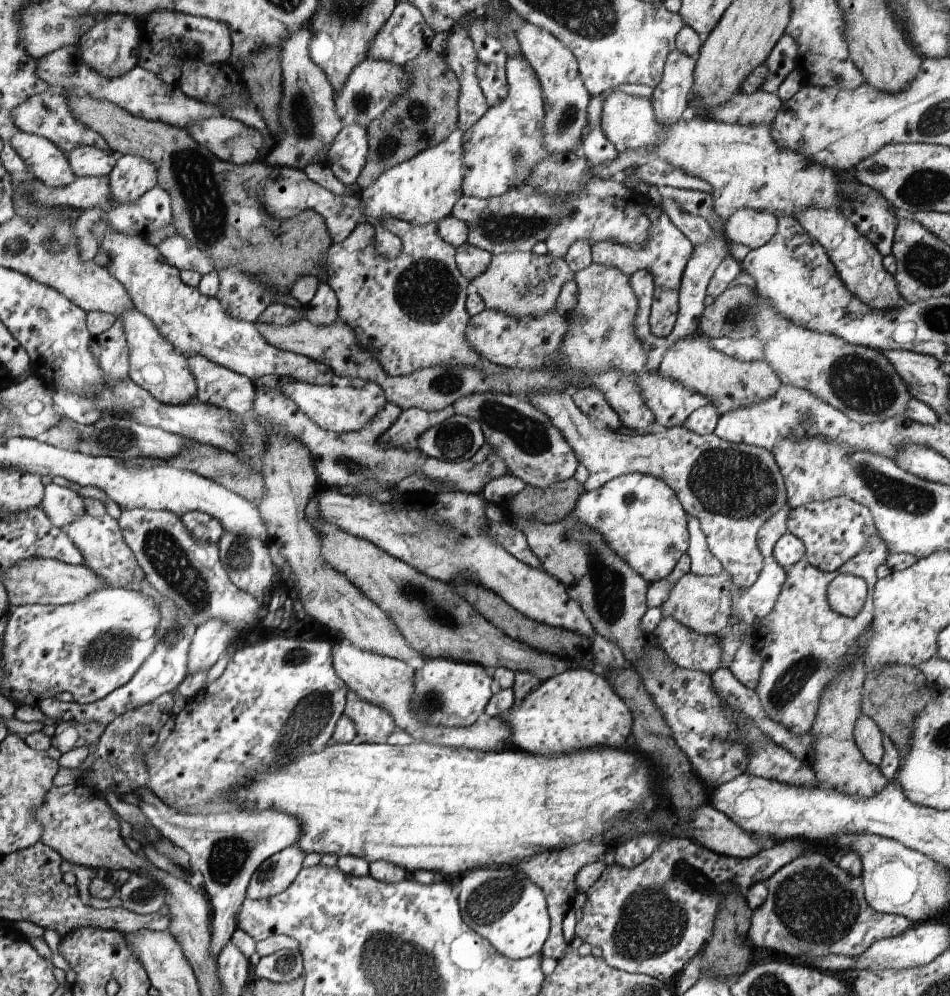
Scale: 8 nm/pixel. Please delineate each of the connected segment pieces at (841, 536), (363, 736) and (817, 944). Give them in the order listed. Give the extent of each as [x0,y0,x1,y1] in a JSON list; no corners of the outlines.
[[788,495,879,572],[345,690,396,745],[748,850,912,960]]

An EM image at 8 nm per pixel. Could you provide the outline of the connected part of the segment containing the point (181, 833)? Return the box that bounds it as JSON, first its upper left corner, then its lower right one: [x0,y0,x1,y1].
[135,789,302,958]

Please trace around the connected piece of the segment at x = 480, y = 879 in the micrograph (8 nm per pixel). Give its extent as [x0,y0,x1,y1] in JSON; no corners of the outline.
[458,868,552,960]

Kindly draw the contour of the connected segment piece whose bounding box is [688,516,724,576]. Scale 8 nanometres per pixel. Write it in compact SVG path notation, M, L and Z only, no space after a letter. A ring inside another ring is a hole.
M689 516L689 532L690 542L688 556L691 561L691 572L698 575L712 576L720 574L724 568L720 560L710 552L700 522L692 516Z

